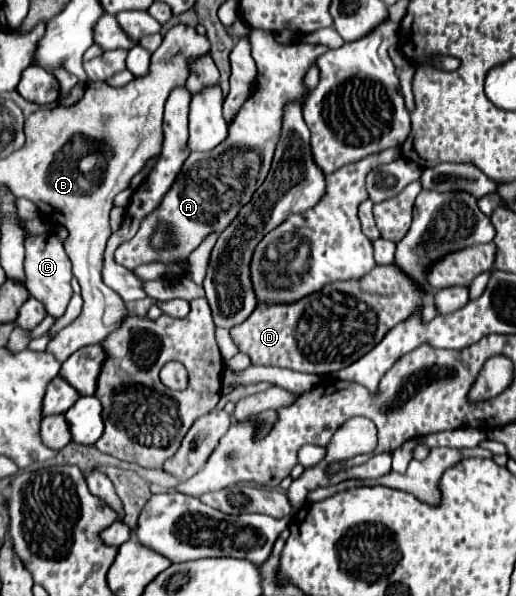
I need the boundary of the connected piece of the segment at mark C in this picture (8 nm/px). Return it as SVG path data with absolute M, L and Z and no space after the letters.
M35 235L25 237L25 275L27 275L27 291L31 297L39 299L47 313L53 317L61 317L65 307L73 295L71 291L71 261L63 249L63 243L57 235Z

